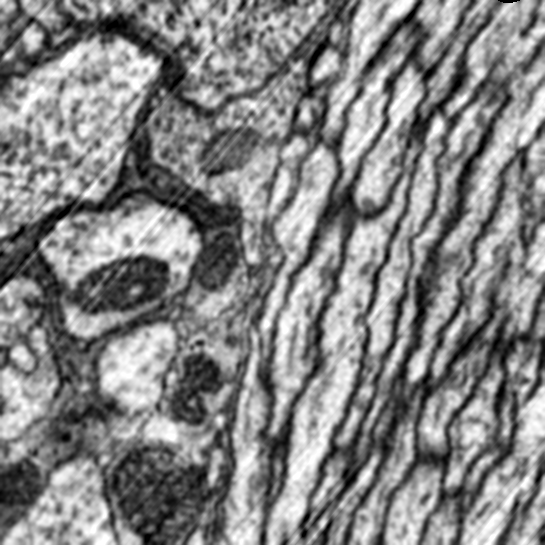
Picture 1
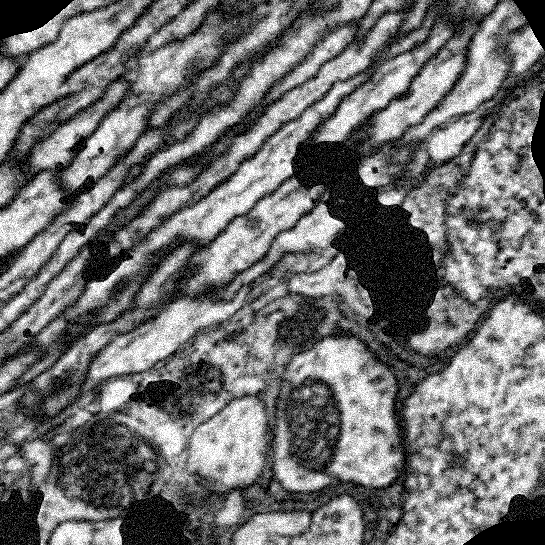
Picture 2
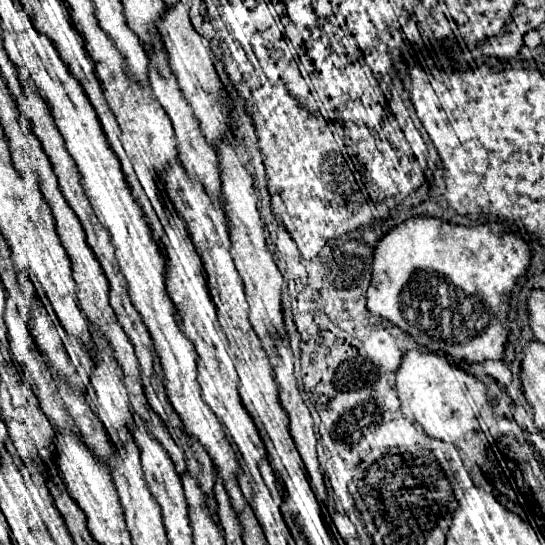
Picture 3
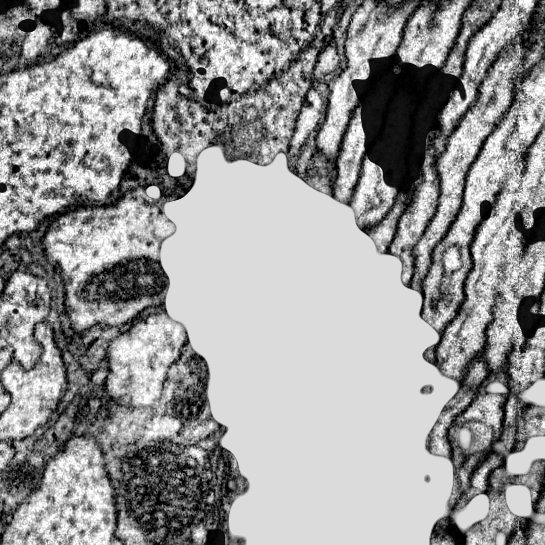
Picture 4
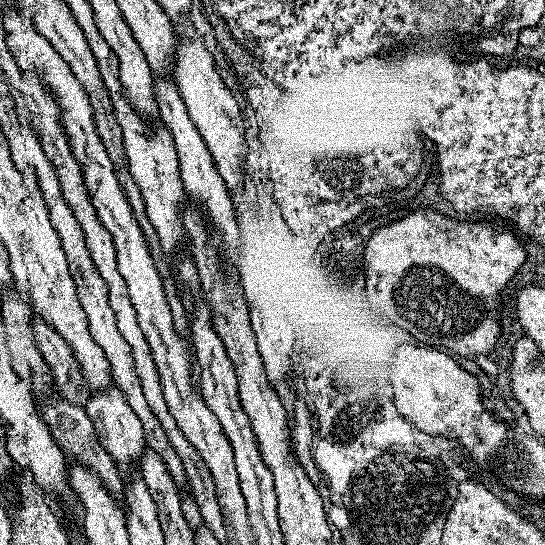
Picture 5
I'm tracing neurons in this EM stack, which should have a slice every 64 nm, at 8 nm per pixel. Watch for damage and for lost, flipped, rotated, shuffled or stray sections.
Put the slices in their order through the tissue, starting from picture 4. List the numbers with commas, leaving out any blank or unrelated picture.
4, 1, 2, 5, 3

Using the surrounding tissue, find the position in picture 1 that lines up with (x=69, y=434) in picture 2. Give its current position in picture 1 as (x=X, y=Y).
(x=199, y=521)

